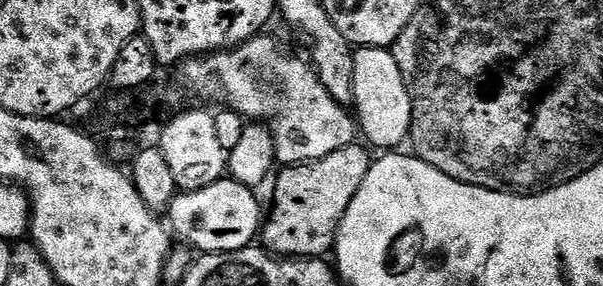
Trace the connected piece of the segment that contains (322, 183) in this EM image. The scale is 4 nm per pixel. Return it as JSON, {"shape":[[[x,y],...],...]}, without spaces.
{"shape":[[[357,142],[348,144],[345,148],[335,150],[335,154],[327,154],[327,158],[319,158],[306,164],[290,164],[282,167],[281,173],[276,173],[277,181],[276,176],[272,181],[273,209],[270,212],[268,209],[267,219],[259,233],[260,243],[266,252],[277,258],[325,258],[334,251],[337,231],[347,214],[347,206],[351,206],[351,198],[359,194],[359,186],[363,186],[363,178],[367,178],[369,173],[370,149],[360,148],[359,145]]]}

